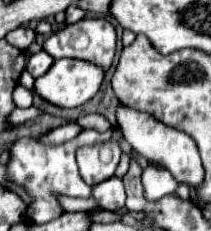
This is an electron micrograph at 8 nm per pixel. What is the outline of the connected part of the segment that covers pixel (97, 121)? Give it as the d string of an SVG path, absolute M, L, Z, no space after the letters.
M95 112L81 116L77 122L79 122L81 126L87 126L87 128L93 128L93 130L99 130L99 132L105 132L105 130L111 128L111 124L107 122L107 118L101 116L101 114L95 114Z

